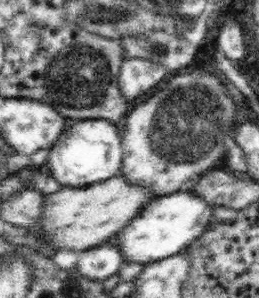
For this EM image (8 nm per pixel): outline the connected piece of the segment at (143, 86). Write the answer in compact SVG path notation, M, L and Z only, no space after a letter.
M124 59L119 69L120 91L127 102L134 102L139 96L148 94L168 73L166 67L150 59Z

